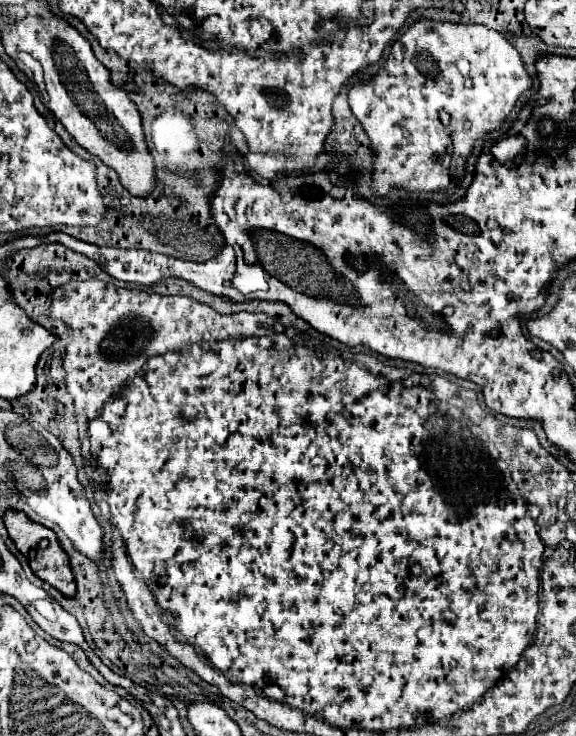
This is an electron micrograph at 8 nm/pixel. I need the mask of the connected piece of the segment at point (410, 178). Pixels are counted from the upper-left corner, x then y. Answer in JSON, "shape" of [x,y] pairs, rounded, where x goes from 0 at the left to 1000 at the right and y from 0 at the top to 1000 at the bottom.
{"shape":[[[733,24],[733,27],[722,27],[719,33],[708,35],[708,41],[698,46],[698,52],[691,57],[684,57],[677,73],[674,73],[674,82],[670,87],[656,95],[656,101],[649,101],[639,111],[622,111],[615,114],[608,122],[604,122],[604,139],[608,139],[608,147],[615,152],[615,158],[625,163],[625,168],[632,171],[635,182],[646,188],[646,196],[653,201],[653,215],[649,215],[649,236],[646,236],[646,253],[653,258],[656,266],[667,266],[677,261],[677,255],[691,253],[691,255],[705,255],[705,258],[740,258],[740,261],[750,261],[750,258],[774,258],[778,255],[778,247],[785,245],[785,239],[802,236],[806,234],[806,226],[809,226],[809,217],[816,204],[819,204],[819,196],[837,188],[840,182],[861,177],[872,171],[872,166],[878,163],[878,158],[889,152],[896,136],[903,133],[903,128],[910,122],[917,122],[924,117],[924,109],[917,103],[917,98],[910,95],[910,87],[903,82],[903,73],[899,68],[892,68],[892,63],[861,41],[847,38],[847,35],[837,35],[837,33],[788,33],[788,30],[753,30],[753,27],[743,27],[743,24]]]}

